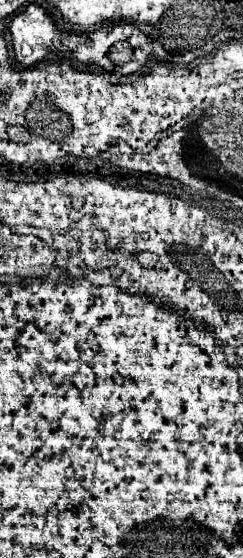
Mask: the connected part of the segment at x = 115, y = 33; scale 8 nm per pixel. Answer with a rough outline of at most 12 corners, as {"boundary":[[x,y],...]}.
{"boundary":[[132,24],[93,32],[68,32],[71,56],[112,71],[108,56],[118,41],[131,44],[128,76],[147,63],[149,38]]}

